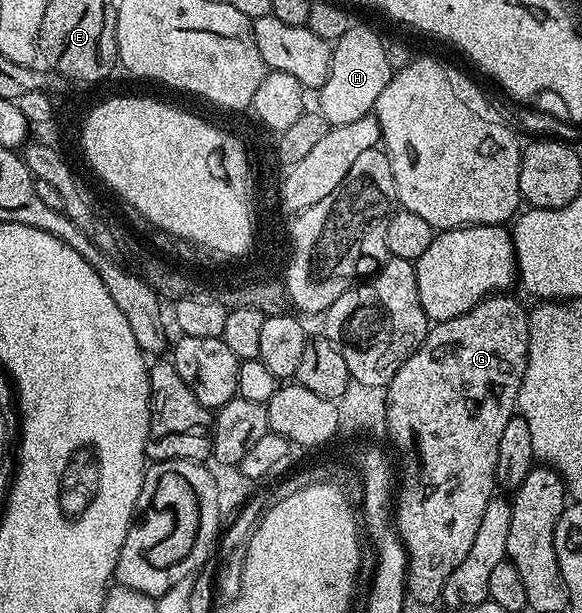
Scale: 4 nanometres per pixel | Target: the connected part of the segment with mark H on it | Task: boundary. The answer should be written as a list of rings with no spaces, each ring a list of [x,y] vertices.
[[[351,24],[343,36],[333,42],[329,80],[317,91],[317,110],[323,114],[330,127],[353,124],[353,120],[368,117],[377,104],[377,96],[385,92],[391,70],[384,39],[367,26]]]

